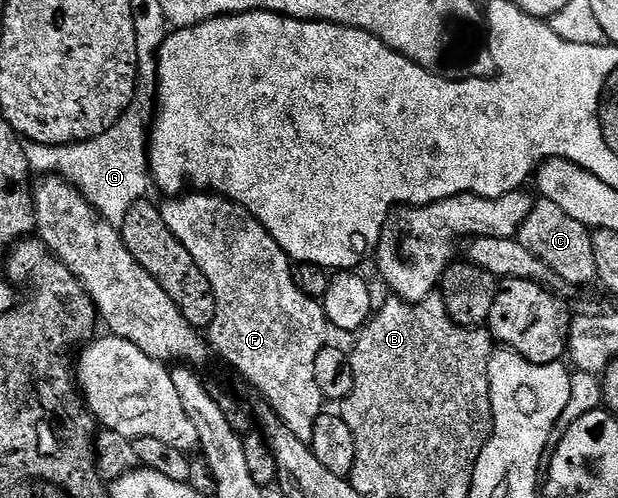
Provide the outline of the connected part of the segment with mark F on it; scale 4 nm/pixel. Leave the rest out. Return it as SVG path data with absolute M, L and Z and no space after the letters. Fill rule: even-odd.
M185 193L180 197L166 198L164 202L160 208L167 229L171 229L183 249L191 253L195 265L204 271L215 293L215 317L207 328L212 350L216 354L218 351L265 398L262 400L272 407L295 437L309 440L315 421L323 413L323 398L315 383L314 368L315 357L327 343L324 306L316 299L307 298L298 289L293 280L294 264L289 256L246 207L216 193Z

